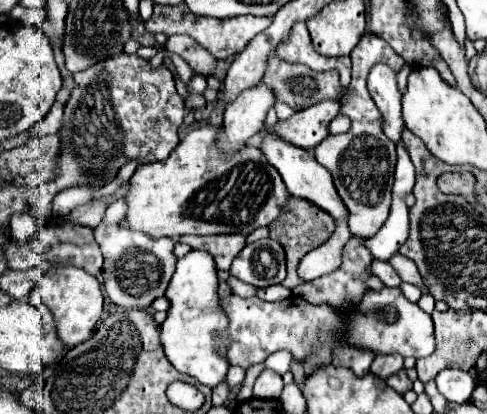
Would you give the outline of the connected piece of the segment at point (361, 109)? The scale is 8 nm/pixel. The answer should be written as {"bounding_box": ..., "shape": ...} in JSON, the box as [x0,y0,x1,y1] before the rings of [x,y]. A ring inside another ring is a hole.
{"bounding_box":[314,36,404,238],"shape":[[[364,36],[358,42],[358,46],[352,50],[350,58],[352,58],[352,82],[340,106],[340,114],[348,116],[352,122],[350,130],[338,136],[326,136],[314,148],[314,156],[324,168],[330,170],[334,178],[334,186],[350,212],[350,218],[348,218],[350,232],[358,238],[372,238],[390,216],[392,184],[394,184],[394,168],[396,168],[396,144],[388,140],[382,130],[382,114],[378,106],[372,102],[372,96],[368,94],[366,78],[368,78],[368,70],[376,62],[390,65],[398,72],[404,60],[390,48],[390,44],[386,44],[378,36]]]}

